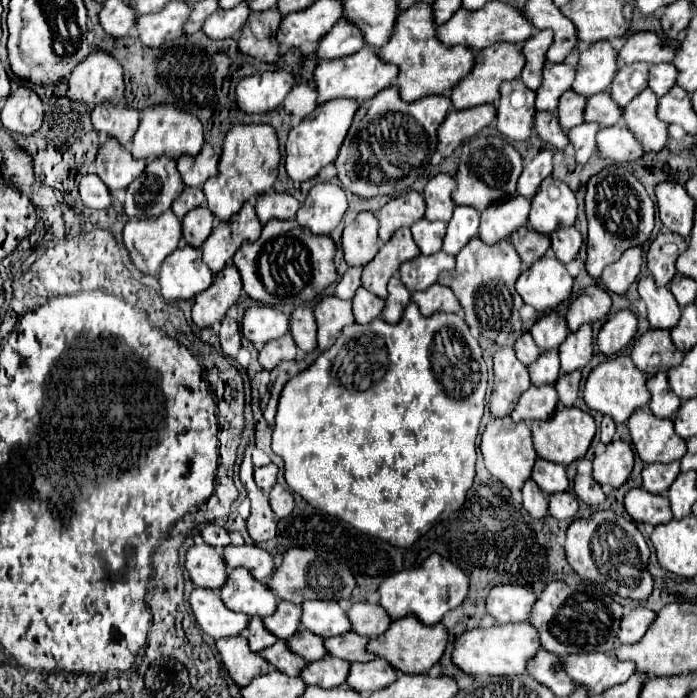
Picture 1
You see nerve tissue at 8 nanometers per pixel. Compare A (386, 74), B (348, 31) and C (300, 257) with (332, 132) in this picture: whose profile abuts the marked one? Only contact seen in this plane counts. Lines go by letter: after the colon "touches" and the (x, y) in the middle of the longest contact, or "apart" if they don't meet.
A: touches (340, 98)
B: apart
C: apart

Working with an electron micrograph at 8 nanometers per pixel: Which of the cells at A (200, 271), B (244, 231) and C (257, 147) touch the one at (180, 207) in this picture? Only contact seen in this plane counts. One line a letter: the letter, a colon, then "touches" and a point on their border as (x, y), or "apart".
A: apart
B: apart
C: touches (205, 197)

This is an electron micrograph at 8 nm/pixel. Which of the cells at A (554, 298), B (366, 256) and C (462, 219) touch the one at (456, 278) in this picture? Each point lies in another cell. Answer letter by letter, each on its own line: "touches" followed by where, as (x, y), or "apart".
A: touches (516, 288)
B: apart
C: touches (466, 244)

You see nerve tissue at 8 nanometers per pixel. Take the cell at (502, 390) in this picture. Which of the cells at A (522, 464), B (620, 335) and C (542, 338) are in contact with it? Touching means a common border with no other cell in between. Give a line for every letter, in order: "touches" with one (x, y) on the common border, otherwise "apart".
A: touches (501, 417)
B: apart
C: apart

